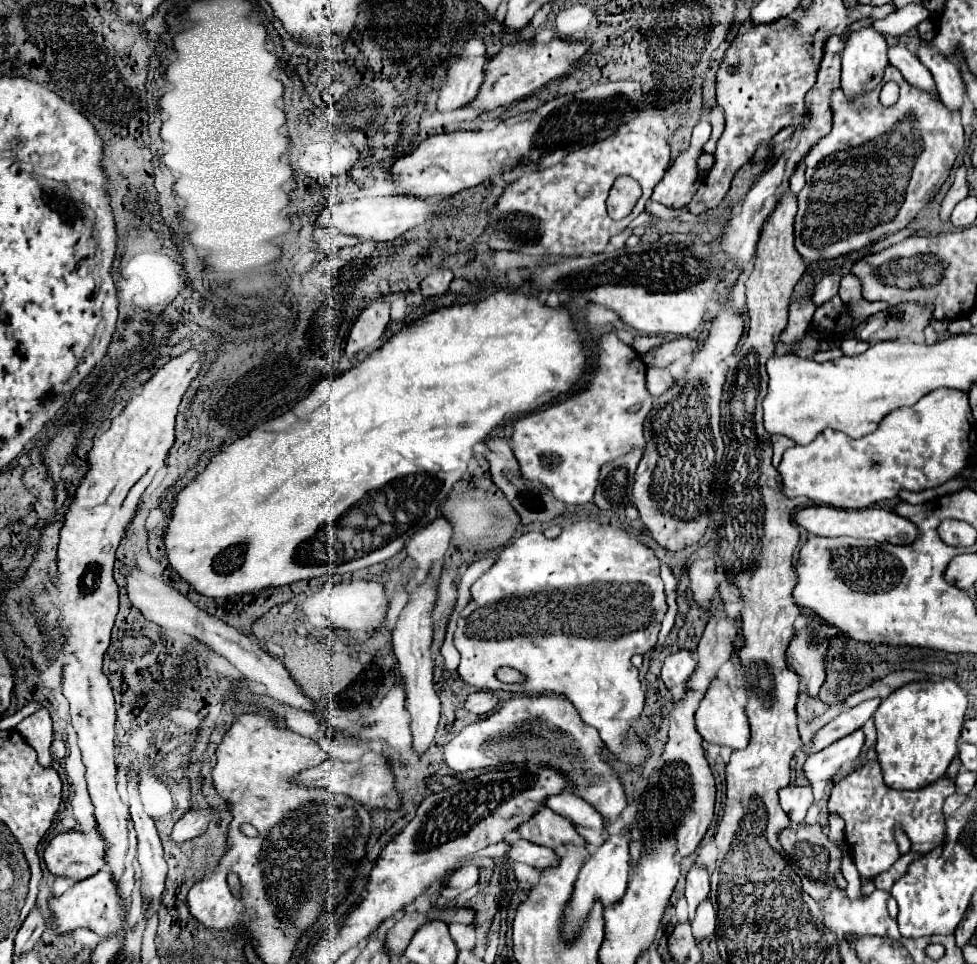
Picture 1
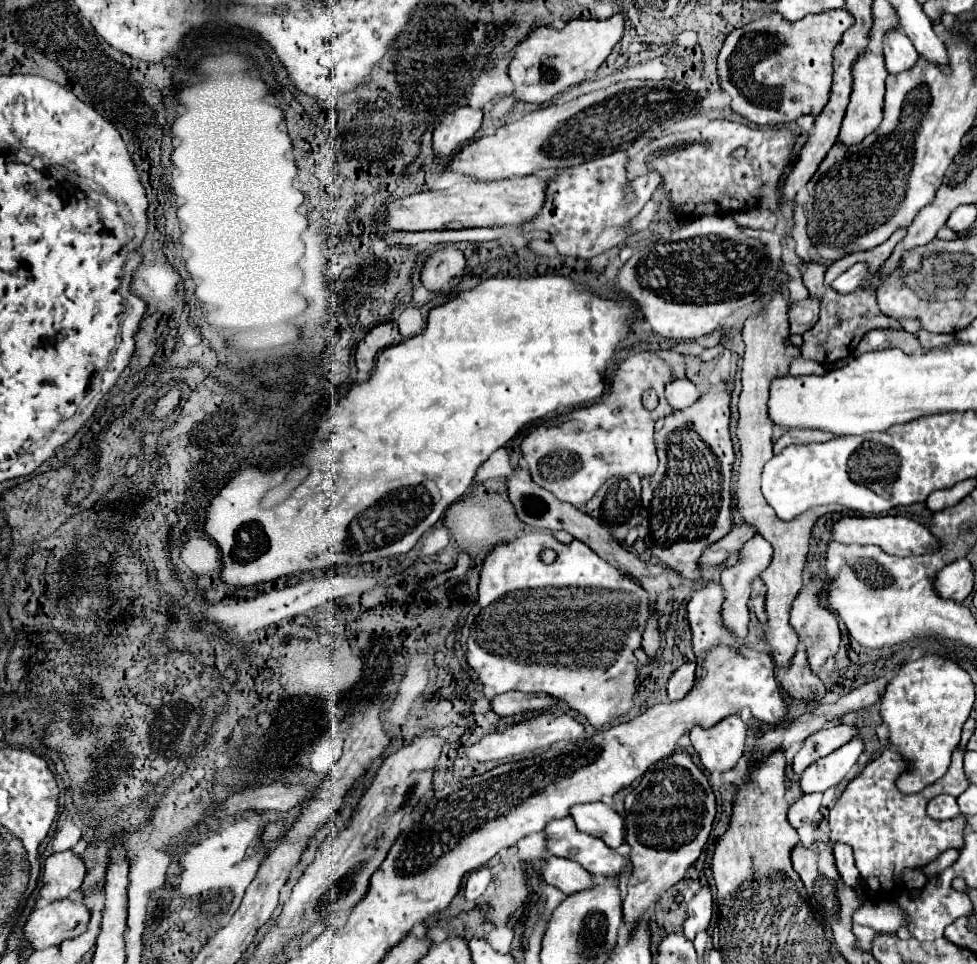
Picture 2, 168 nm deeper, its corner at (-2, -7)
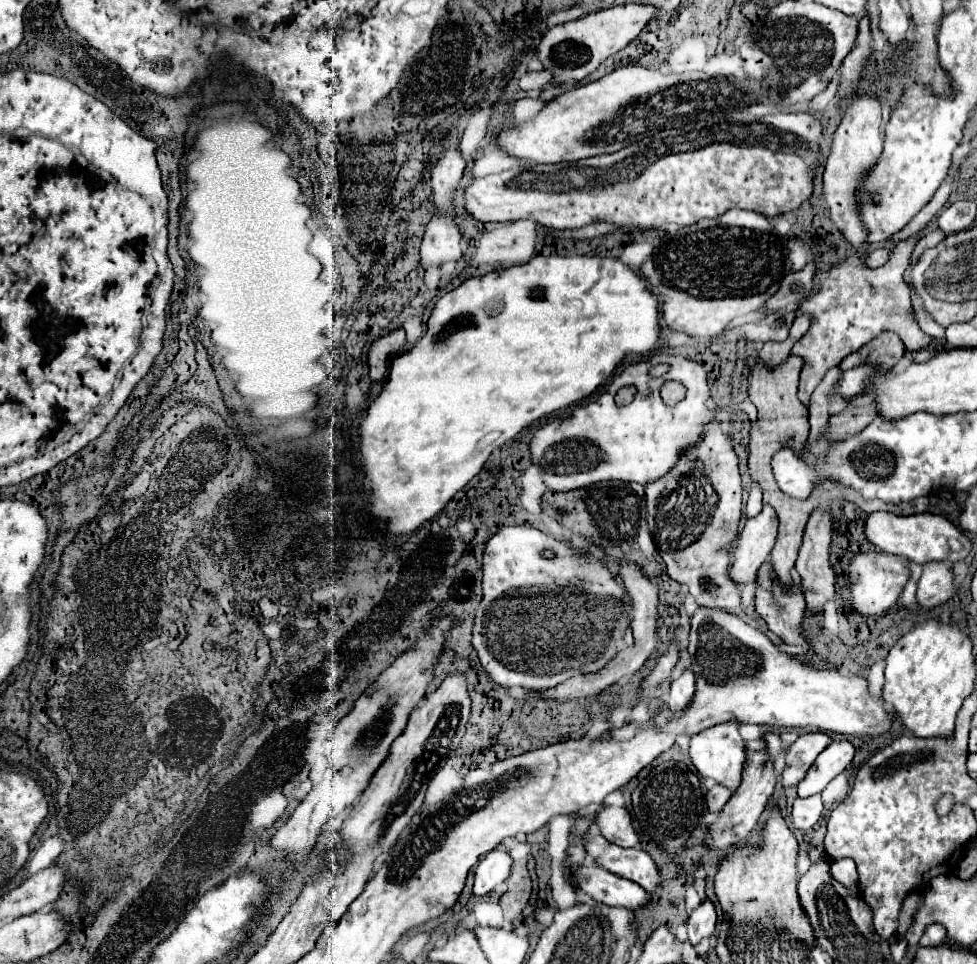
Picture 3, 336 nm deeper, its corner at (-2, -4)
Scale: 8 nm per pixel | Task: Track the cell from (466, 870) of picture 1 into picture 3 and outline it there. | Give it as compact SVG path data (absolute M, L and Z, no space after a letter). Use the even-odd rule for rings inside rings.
M495 849L491 853L487 853L477 869L475 869L475 883L473 883L473 895L487 895L489 891L493 891L499 883L503 883L509 877L509 867L511 867L511 857L501 851Z

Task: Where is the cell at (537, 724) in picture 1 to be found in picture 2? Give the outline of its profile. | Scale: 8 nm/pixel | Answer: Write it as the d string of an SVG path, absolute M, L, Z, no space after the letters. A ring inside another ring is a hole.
M537 714L537 716L529 718L529 720L523 720L523 722L515 724L515 726L509 726L509 728L501 730L501 732L487 734L481 742L473 744L467 750L467 756L473 758L473 760L479 760L479 762L497 760L497 758L505 758L505 756L511 756L511 754L545 750L545 748L549 748L555 742L569 740L569 738L579 738L579 736L583 736L583 732L585 732L583 724L579 720L575 720L573 716L569 716L569 714L561 714L561 716L555 716L555 714Z

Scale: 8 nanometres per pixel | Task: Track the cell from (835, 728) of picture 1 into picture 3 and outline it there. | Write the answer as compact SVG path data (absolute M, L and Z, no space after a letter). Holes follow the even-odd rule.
M823 731L803 733L789 749L787 749L787 767L783 771L783 787L797 785L817 755L831 743L831 737Z

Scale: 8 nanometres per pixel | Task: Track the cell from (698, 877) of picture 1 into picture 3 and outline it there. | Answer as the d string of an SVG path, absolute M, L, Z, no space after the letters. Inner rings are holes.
M705 899L697 909L691 911L691 915L687 919L687 935L689 935L691 945L697 945L703 937L713 935L715 921L717 921L715 907L713 907L711 899Z

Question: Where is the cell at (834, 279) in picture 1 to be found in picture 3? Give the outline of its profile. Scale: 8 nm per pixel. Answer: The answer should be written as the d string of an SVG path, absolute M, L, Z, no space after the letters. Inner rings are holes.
M873 249L863 257L863 263L865 263L865 267L873 269L873 267L879 267L879 265L885 265L887 257L889 257L889 249Z

